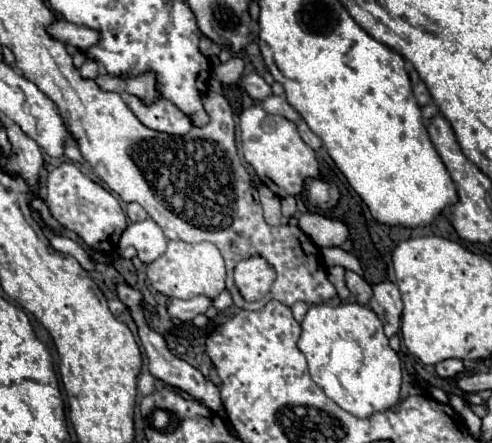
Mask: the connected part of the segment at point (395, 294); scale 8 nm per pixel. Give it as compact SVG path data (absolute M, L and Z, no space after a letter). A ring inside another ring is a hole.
M380 282L374 286L374 296L370 300L370 308L384 324L384 334L390 338L400 330L402 318L402 298L398 286L394 282Z

